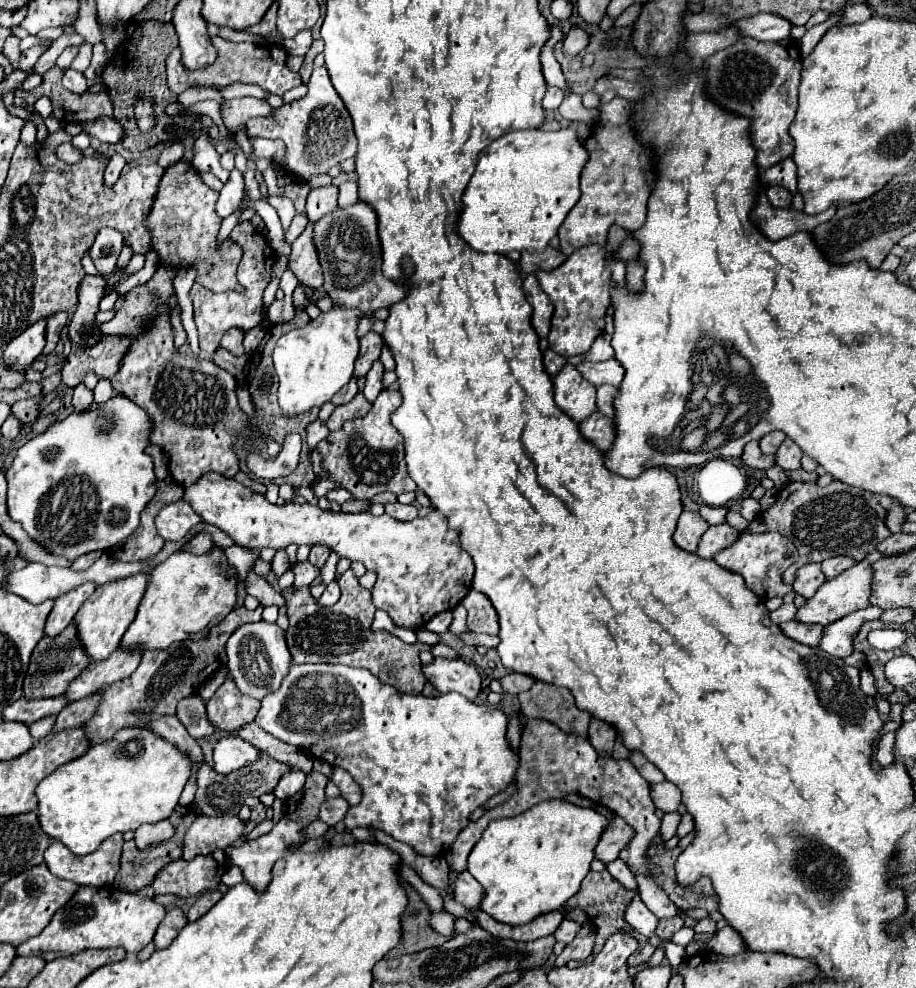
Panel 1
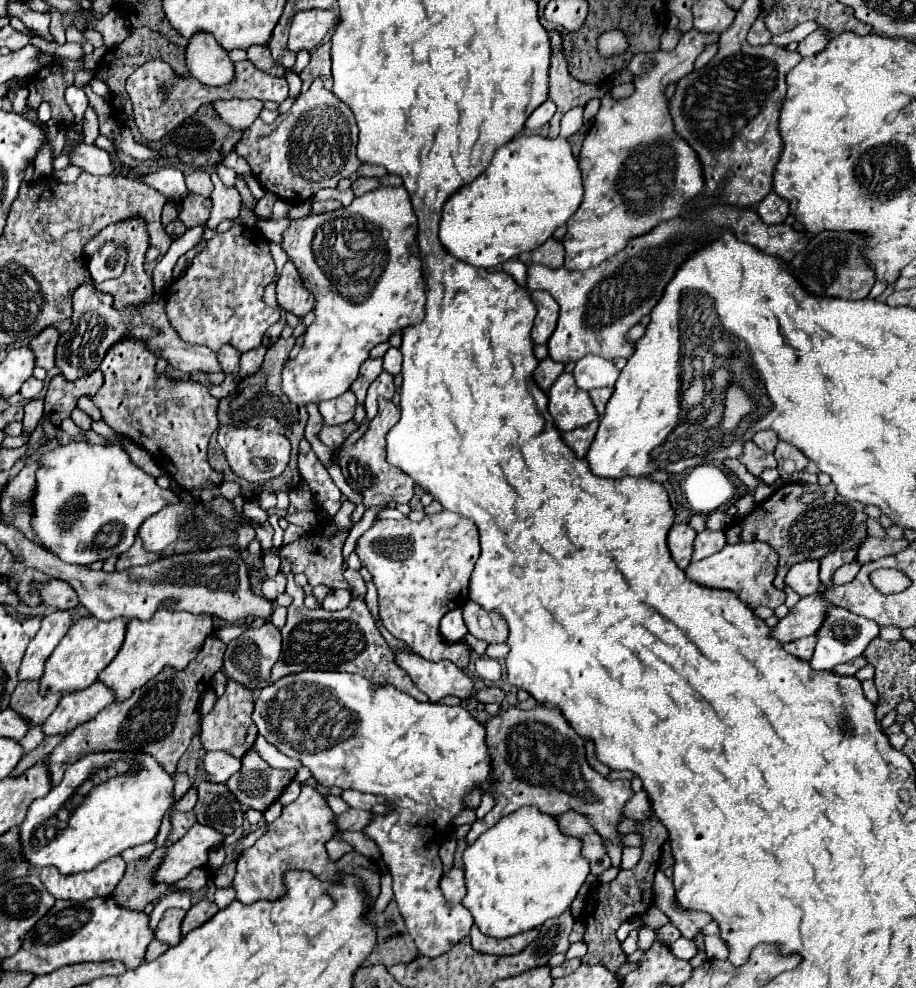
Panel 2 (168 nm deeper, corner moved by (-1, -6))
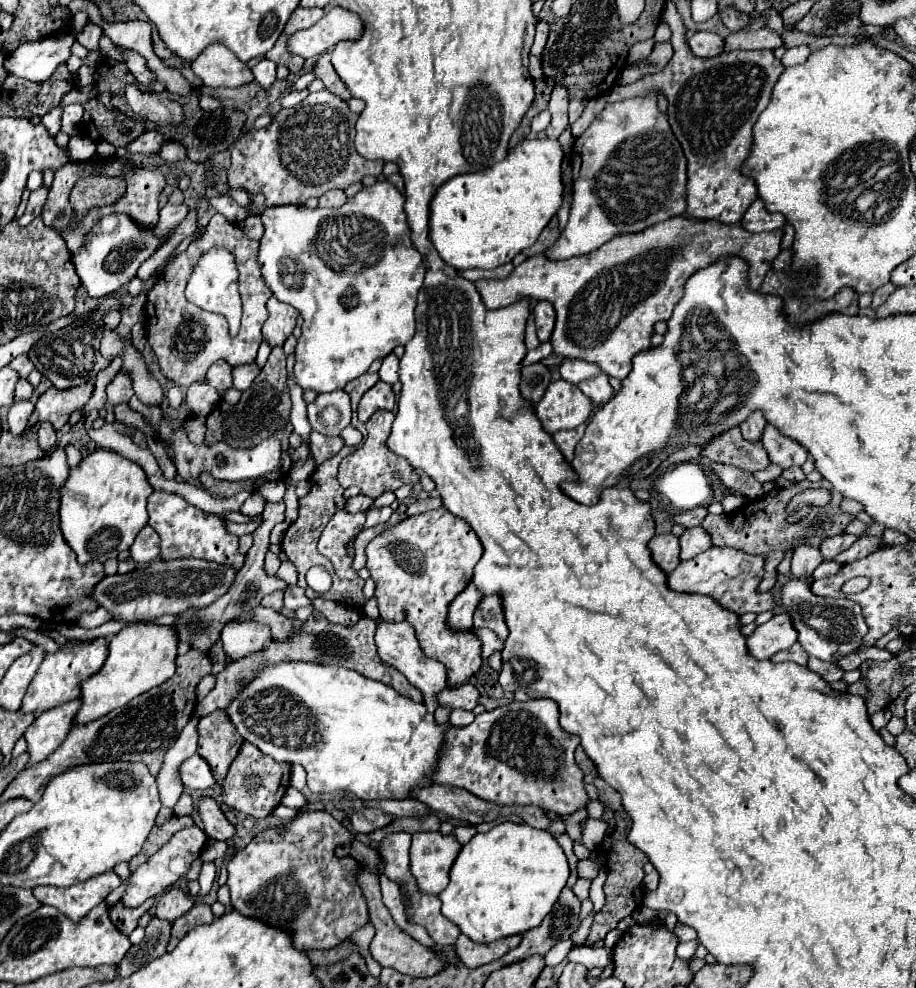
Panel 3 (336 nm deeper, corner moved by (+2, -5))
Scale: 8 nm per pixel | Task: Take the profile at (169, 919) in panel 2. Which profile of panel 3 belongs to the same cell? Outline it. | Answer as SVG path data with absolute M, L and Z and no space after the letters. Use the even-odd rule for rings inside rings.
M168 889L166 893L160 895L158 905L156 905L156 917L160 919L168 919L168 921L176 921L178 917L182 917L190 907L194 905L194 899L182 891L182 889Z

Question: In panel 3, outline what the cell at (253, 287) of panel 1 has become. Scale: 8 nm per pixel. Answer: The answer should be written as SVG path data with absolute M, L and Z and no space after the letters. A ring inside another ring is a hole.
M216 213L208 223L206 233L200 239L196 239L194 243L190 243L190 247L184 253L180 253L172 263L168 263L164 273L156 279L156 283L148 291L146 323L148 323L148 343L154 351L154 355L158 357L160 371L166 379L174 381L180 387L190 387L192 383L202 381L206 377L208 367L212 363L216 363L218 359L228 361L232 367L238 367L244 363L254 363L258 347L262 343L260 331L262 331L264 321L268 319L266 301L272 295L270 289L264 287L264 281L260 277L256 249L258 249L256 241L246 239L244 233L234 223L230 223L226 217ZM210 247L226 247L228 251L232 251L236 255L236 265L240 271L240 297L242 297L242 305L244 305L242 327L236 335L228 333L228 323L222 315L208 313L184 297L184 287L186 287L186 281L188 281L196 261Z

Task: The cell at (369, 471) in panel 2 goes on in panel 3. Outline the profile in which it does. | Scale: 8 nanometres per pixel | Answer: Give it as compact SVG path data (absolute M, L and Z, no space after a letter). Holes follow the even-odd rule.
M376 411L372 415L372 419L368 419L368 423L366 423L366 429L368 429L366 441L354 453L344 457L342 463L340 463L338 481L340 481L340 485L344 489L352 487L352 485L358 485L364 495L370 495L370 497L376 499L376 497L380 497L386 491L396 491L404 483L412 483L412 485L418 483L418 473L410 467L410 463L406 459L400 459L398 455L394 455L386 447L386 439L390 435L392 421L394 421L394 413L392 411Z

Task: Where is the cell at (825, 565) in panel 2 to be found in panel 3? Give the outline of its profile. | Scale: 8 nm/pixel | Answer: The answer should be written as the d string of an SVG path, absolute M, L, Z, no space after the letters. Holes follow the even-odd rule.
M848 533L824 539L824 543L820 545L820 551L822 551L822 557L824 557L824 561L830 561L830 559L834 559L838 553L842 553L844 549L848 549L848 547L850 547L850 545L852 545L856 539L858 539L856 535L848 535Z

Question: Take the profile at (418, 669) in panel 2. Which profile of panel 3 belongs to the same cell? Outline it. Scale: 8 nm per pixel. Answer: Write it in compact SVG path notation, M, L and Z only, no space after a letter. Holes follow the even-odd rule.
M380 619L378 621L378 627L376 627L376 647L378 647L378 655L380 659L384 659L384 663L396 667L402 675L408 677L408 681L418 687L422 693L424 693L424 705L430 713L436 711L438 707L438 701L436 701L436 695L448 687L446 683L446 667L436 663L434 659L428 659L422 655L420 647L418 647L418 639L414 635L414 627L410 623L392 623L392 621L384 621Z

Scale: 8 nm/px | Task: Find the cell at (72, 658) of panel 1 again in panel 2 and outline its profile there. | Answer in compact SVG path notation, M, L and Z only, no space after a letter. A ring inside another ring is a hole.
M27 680L27 682L19 682L19 686L11 694L11 708L23 714L25 718L29 718L29 722L35 726L47 720L47 716L57 708L61 696L63 694L43 696L39 692L39 680Z

